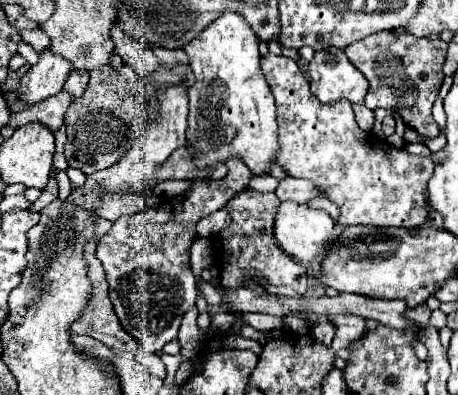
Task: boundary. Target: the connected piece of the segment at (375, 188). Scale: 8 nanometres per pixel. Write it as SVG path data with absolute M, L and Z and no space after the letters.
M267 55L261 59L263 75L275 95L277 105L277 123L279 123L279 143L281 151L277 155L277 165L281 165L291 177L309 179L321 189L325 189L325 197L339 205L341 217L339 225L373 225L373 227L421 227L427 223L427 205L425 205L425 189L427 181L433 175L431 157L417 157L407 153L405 149L397 149L387 141L381 141L371 133L357 129L357 121L353 117L353 109L349 101L339 101L337 105L321 103L309 89L309 81L297 67L297 63L283 55Z

